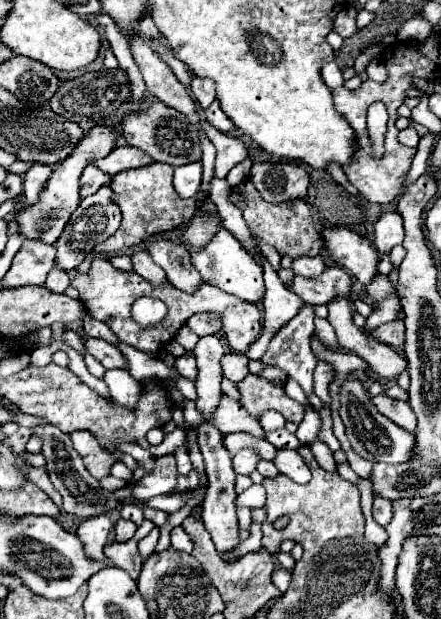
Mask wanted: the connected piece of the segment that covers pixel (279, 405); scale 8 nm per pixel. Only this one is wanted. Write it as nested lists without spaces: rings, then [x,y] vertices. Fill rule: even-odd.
[[[247,375],[237,383],[237,391],[241,393],[241,407],[255,419],[259,419],[265,411],[279,411],[287,421],[299,425],[303,421],[303,405],[297,401],[289,401],[283,389],[273,387],[267,379],[257,375]]]

